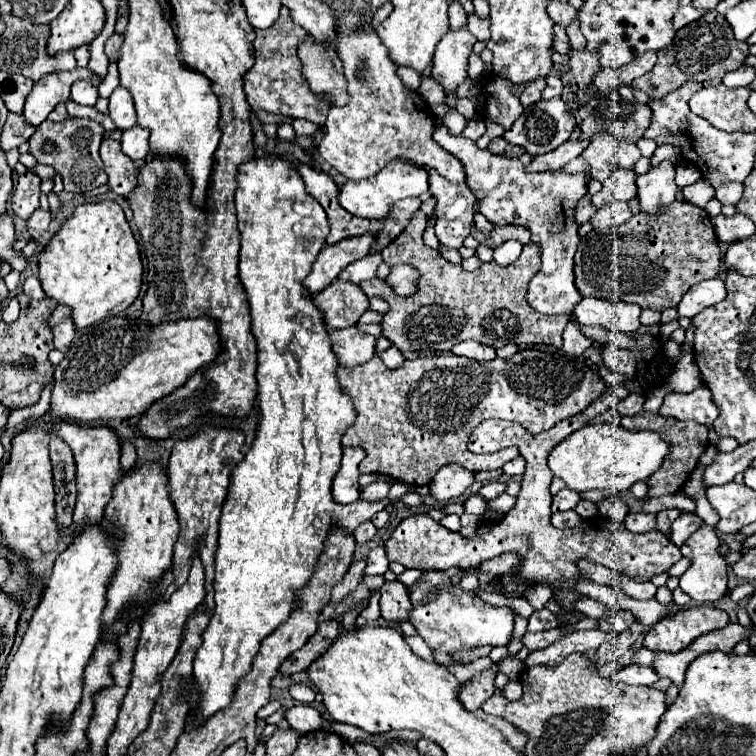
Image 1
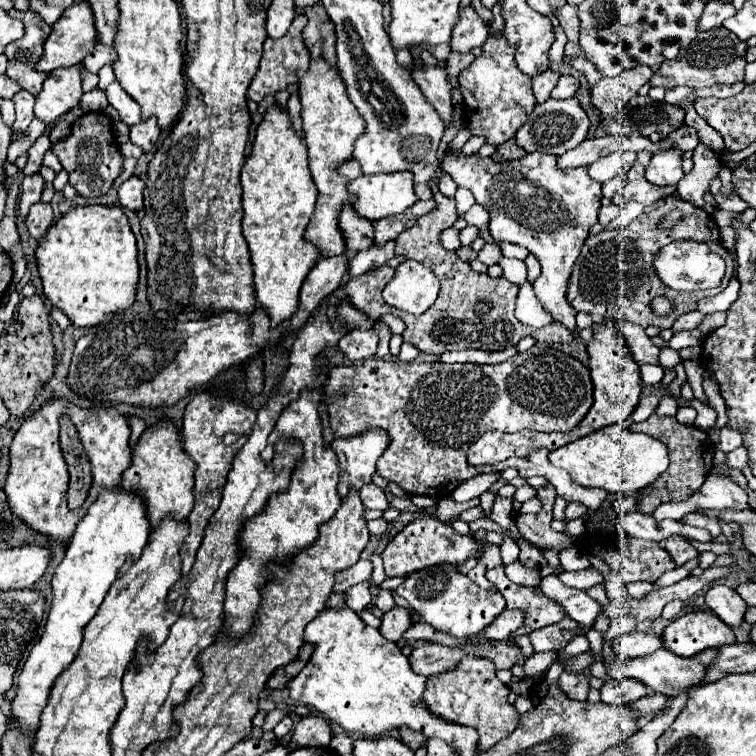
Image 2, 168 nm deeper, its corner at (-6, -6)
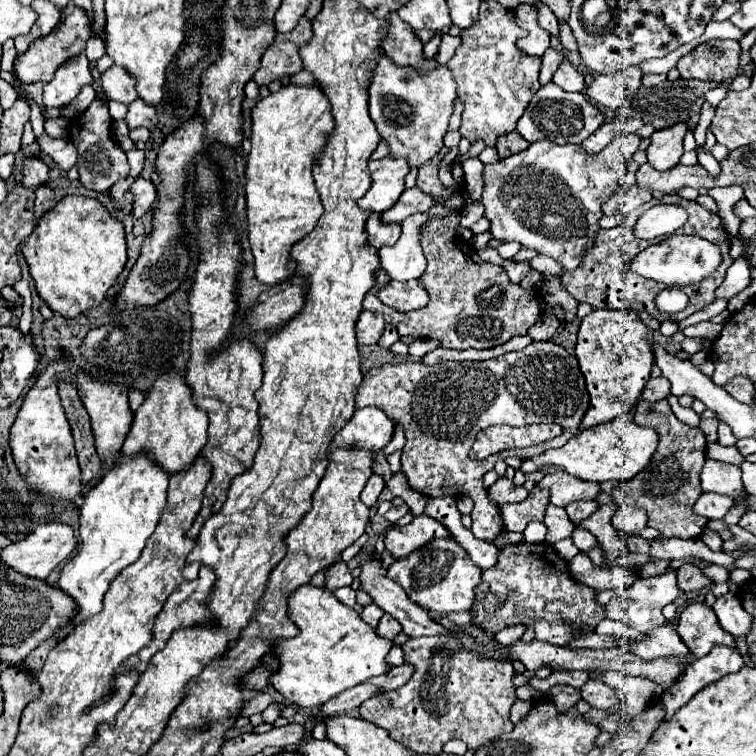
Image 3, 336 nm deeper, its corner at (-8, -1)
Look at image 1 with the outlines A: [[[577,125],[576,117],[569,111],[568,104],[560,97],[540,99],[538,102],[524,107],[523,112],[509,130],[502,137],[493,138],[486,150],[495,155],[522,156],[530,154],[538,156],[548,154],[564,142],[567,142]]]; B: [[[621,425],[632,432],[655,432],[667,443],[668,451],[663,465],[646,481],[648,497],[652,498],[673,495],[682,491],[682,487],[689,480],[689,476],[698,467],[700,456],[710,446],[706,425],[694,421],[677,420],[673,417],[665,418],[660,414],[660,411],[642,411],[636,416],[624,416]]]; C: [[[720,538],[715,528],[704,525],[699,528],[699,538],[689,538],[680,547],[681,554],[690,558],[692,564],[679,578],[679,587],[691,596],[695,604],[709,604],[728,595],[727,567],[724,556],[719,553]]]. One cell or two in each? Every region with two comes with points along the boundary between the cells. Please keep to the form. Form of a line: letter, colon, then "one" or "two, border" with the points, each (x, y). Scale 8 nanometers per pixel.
A: two, border (502, 136), (509, 143), (518, 145), (525, 153)
B: one
C: one

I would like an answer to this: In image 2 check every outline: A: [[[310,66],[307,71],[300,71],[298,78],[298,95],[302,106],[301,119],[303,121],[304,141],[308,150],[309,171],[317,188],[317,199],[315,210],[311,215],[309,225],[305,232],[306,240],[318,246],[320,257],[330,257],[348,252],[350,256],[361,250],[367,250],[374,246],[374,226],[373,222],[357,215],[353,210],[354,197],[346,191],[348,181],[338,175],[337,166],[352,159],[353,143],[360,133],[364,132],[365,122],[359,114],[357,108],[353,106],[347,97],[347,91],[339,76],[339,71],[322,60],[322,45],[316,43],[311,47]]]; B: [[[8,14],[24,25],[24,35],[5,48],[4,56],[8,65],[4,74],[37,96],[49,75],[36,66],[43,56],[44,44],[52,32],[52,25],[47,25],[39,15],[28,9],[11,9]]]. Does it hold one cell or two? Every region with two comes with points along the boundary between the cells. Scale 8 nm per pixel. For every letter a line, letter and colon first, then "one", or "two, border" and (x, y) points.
A: two, border (351, 205), (346, 204), (340, 210), (337, 219), (347, 251)
B: one

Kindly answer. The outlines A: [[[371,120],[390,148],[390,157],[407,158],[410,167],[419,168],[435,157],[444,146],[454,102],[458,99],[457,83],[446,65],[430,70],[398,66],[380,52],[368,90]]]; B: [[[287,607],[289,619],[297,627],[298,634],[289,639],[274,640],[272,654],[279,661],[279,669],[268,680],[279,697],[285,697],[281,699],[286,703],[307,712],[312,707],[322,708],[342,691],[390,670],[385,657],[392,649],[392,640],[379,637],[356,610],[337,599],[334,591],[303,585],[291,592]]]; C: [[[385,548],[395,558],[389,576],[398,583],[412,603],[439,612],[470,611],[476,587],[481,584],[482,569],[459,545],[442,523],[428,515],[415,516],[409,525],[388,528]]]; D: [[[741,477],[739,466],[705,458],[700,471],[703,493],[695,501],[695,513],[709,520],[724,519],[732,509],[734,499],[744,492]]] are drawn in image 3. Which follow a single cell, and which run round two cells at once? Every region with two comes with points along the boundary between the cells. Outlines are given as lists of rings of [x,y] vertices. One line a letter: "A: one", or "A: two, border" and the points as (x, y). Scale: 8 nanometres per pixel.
A: one
B: one
C: two, border (450, 536), (433, 538), (407, 554), (395, 558)
D: two, border (703, 492), (718, 492), (726, 494), (733, 499)

